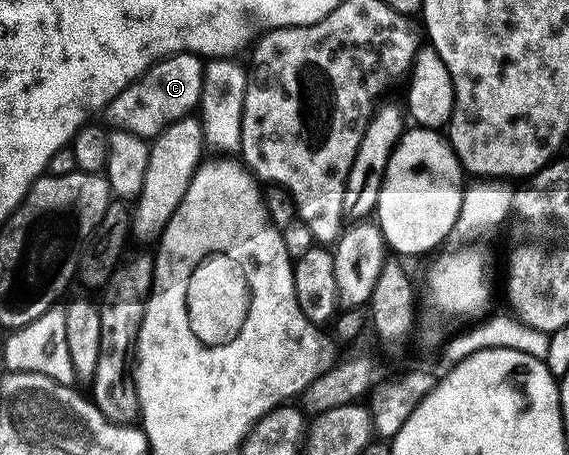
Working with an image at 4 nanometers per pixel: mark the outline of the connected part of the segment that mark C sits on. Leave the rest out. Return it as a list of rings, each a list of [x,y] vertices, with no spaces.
[[[172,54],[168,58],[161,58],[156,65],[150,67],[144,73],[143,78],[137,78],[132,85],[127,86],[117,98],[113,98],[106,107],[108,114],[107,125],[115,128],[117,131],[124,131],[127,134],[133,134],[138,138],[145,140],[155,140],[168,126],[176,121],[187,118],[199,107],[200,89],[204,79],[205,63],[199,57],[192,56],[185,60],[179,54]]]

